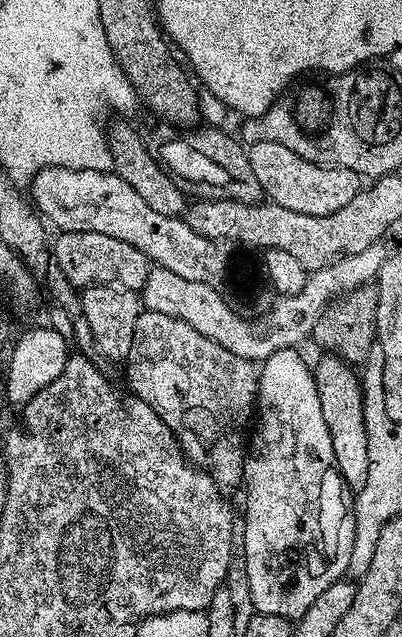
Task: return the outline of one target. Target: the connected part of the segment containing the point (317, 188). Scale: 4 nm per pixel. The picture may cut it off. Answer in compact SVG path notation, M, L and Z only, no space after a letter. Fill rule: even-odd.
M255 140L248 145L247 151L262 193L272 203L283 206L283 210L295 210L295 214L335 214L335 210L343 210L363 187L363 178L355 170L307 162L307 158L299 158L295 150L287 150L287 146L279 142Z

